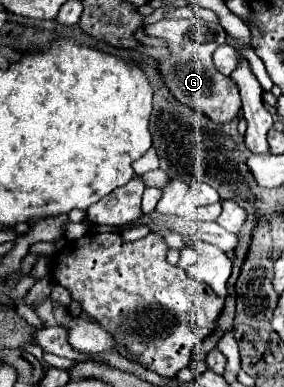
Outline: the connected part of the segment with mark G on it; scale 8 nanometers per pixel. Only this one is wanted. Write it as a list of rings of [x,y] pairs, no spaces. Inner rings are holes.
[[[162,18],[156,24],[148,24],[146,34],[164,38],[170,44],[172,58],[160,60],[160,70],[164,74],[166,86],[182,104],[192,106],[196,112],[212,118],[218,124],[232,120],[240,112],[238,88],[234,86],[234,82],[228,80],[228,76],[220,74],[212,64],[212,52],[226,40],[226,32],[222,30],[222,26],[204,24],[200,20]]]

